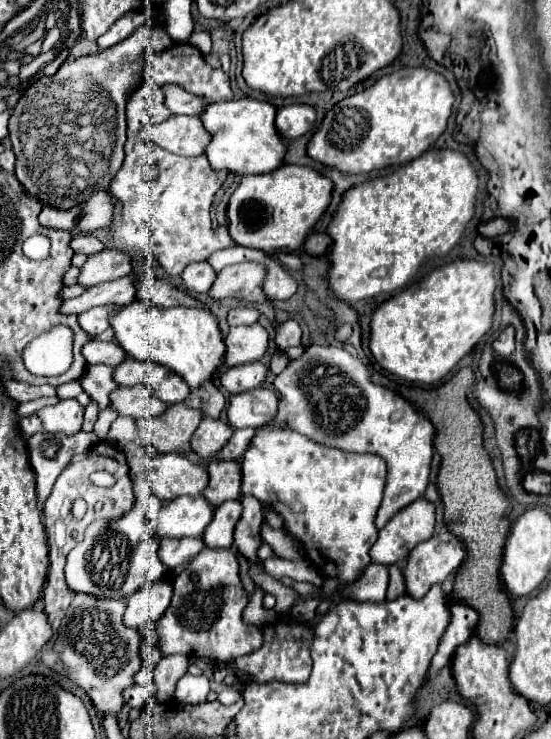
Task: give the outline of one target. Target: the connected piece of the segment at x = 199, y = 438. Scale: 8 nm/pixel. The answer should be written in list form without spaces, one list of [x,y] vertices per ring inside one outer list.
[[[203,417],[199,429],[195,431],[195,435],[191,439],[191,447],[203,461],[209,463],[225,447],[231,433],[233,433],[233,429],[229,425],[225,425],[223,421],[213,421],[209,417]]]

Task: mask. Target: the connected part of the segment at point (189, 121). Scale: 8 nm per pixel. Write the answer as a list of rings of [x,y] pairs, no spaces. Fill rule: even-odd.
[[[173,115],[163,123],[145,127],[141,139],[175,155],[203,155],[205,147],[211,143],[211,133],[197,117]]]

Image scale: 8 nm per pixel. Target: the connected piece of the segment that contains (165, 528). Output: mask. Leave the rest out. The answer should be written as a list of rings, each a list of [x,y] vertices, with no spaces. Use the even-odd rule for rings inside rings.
[[[203,495],[197,497],[181,497],[181,499],[173,499],[173,503],[165,503],[163,509],[159,511],[157,517],[157,533],[161,537],[203,537],[205,527],[211,523],[213,519],[213,507],[209,505],[209,501]]]

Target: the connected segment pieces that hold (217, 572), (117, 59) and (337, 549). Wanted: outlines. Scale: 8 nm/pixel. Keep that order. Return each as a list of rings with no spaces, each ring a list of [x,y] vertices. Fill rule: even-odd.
[[[205,547],[189,567],[173,581],[173,603],[157,623],[159,649],[163,655],[183,653],[205,657],[215,665],[227,665],[241,655],[253,653],[263,643],[263,631],[243,621],[249,595],[241,585],[239,563],[231,549],[213,551]]]
[[[162,9],[149,13],[147,25],[135,29],[125,41],[99,51],[95,55],[69,59],[53,77],[43,77],[23,91],[23,97],[15,105],[9,119],[9,137],[13,137],[13,153],[17,157],[15,177],[23,183],[29,195],[37,197],[43,205],[53,205],[61,209],[75,207],[93,195],[97,189],[107,189],[113,175],[123,163],[123,143],[125,143],[125,95],[137,85],[137,75],[141,75],[143,57],[147,51],[163,51],[173,41],[161,25]]]
[[[261,427],[253,437],[253,443],[243,455],[243,495],[255,497],[265,509],[277,513],[283,519],[283,527],[303,543],[307,557],[321,565],[325,561],[335,563],[341,583],[355,581],[363,567],[371,563],[369,549],[377,541],[377,527],[373,523],[377,507],[383,497],[387,465],[385,459],[373,453],[351,453],[337,447],[327,447],[311,441],[309,437],[289,427]]]

